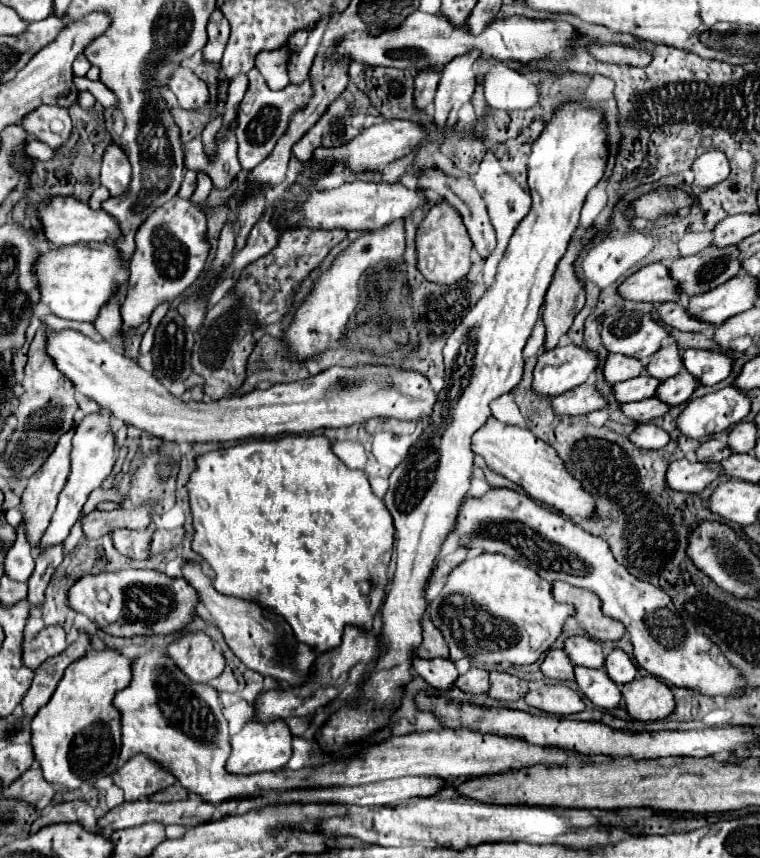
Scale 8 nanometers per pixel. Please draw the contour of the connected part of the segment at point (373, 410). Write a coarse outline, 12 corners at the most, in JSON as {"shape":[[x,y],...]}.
{"shape":[[78,330],[46,354],[78,392],[176,444],[422,420],[422,374],[332,366],[182,402]]}

